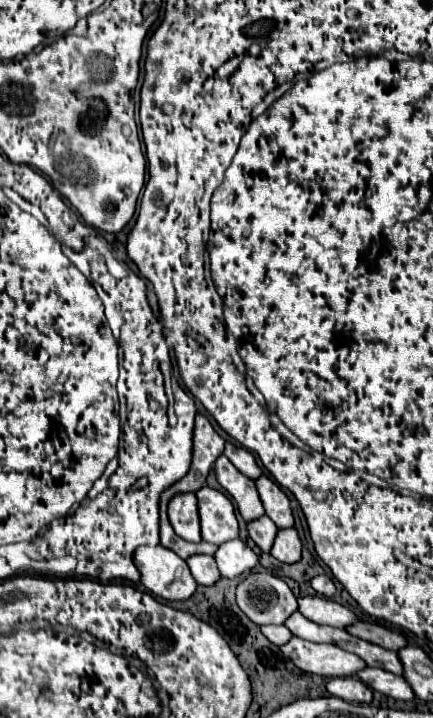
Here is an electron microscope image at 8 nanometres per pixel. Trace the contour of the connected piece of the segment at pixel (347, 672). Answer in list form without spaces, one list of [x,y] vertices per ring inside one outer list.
[[[292,637],[282,653],[302,671],[322,677],[350,677],[366,669],[364,659],[340,649],[338,645],[312,643],[300,637]]]

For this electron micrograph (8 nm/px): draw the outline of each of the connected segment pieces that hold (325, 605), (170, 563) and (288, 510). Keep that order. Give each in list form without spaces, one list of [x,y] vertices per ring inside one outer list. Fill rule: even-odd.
[[[300,597],[298,611],[314,623],[330,625],[338,629],[348,629],[358,621],[358,617],[350,609],[324,597]]]
[[[162,545],[138,547],[134,563],[142,575],[142,585],[156,597],[166,601],[184,601],[196,591],[196,581],[186,561]]]
[[[262,475],[260,479],[256,479],[256,487],[260,493],[260,499],[264,503],[266,515],[270,515],[270,519],[276,523],[278,529],[288,529],[294,527],[294,517],[292,517],[292,507],[288,497],[284,495],[284,491],[266,475]]]

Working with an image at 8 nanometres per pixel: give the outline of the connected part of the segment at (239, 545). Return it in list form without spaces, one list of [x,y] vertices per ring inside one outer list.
[[[242,539],[222,543],[222,547],[218,547],[214,557],[222,577],[226,579],[236,579],[244,573],[250,573],[258,565],[258,555]]]

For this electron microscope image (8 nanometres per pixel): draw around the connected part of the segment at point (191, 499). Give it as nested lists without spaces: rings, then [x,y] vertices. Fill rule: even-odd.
[[[178,495],[170,501],[168,507],[168,517],[174,527],[174,531],[190,541],[190,543],[200,543],[202,533],[200,533],[200,515],[198,515],[198,503],[196,495]]]

